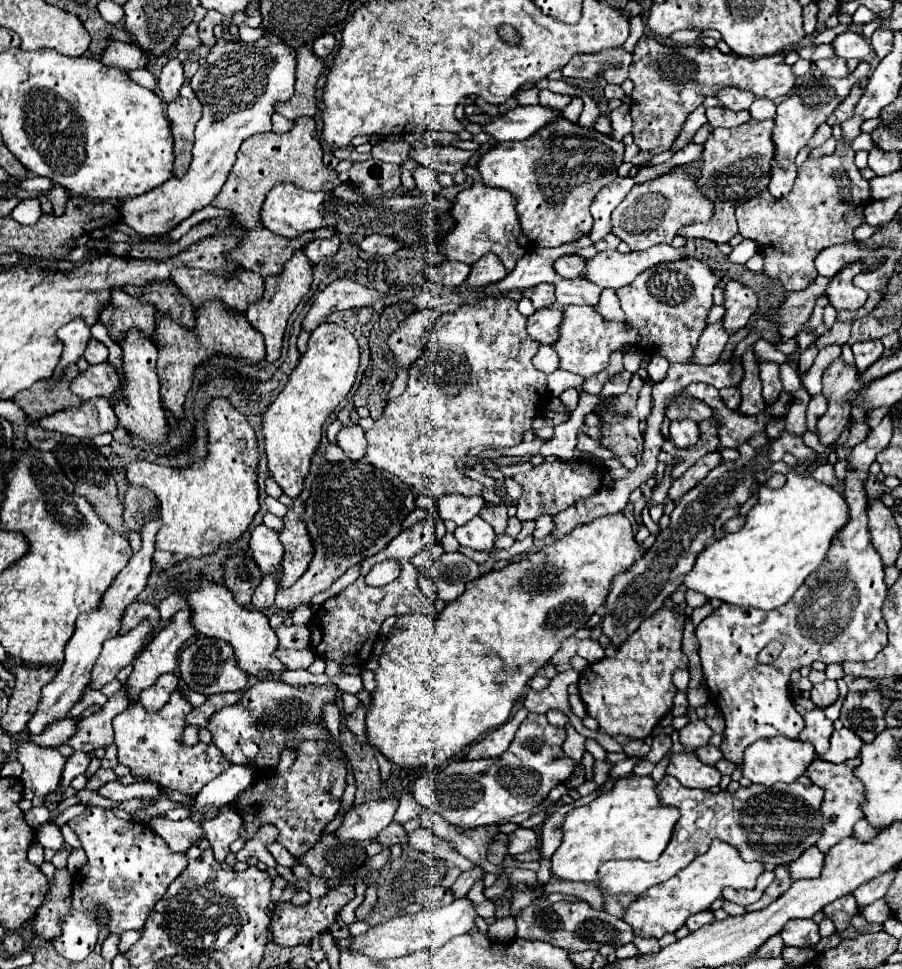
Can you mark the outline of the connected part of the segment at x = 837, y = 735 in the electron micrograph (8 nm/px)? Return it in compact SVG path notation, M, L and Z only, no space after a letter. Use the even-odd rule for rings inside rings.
M841 728L833 732L831 748L821 758L827 762L835 762L835 764L845 762L849 758L857 758L861 746L863 746L863 740L855 736L855 732L851 732L849 728Z

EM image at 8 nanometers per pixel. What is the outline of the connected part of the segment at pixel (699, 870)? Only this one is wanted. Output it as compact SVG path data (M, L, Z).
M713 840L709 850L697 856L687 868L677 872L667 882L649 888L639 896L625 914L625 922L633 926L637 936L653 936L661 938L667 932L675 932L677 928L685 926L685 920L691 914L709 910L711 904L723 896L725 888L735 890L753 890L757 878L765 872L765 866L759 862L747 862L739 856L739 850L723 840Z

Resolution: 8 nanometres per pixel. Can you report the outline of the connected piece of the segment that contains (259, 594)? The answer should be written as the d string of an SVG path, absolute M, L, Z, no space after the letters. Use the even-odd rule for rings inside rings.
M263 576L261 584L255 588L255 594L253 594L251 604L253 604L257 610L269 610L269 608L273 606L275 592L277 592L275 576Z

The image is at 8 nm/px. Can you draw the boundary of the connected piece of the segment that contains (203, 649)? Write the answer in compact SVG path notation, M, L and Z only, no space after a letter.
M197 634L189 646L179 654L179 672L181 680L193 692L211 696L223 692L239 692L247 684L247 674L241 668L235 668L235 656L231 656L231 644L223 644L223 640L211 640L203 634Z

